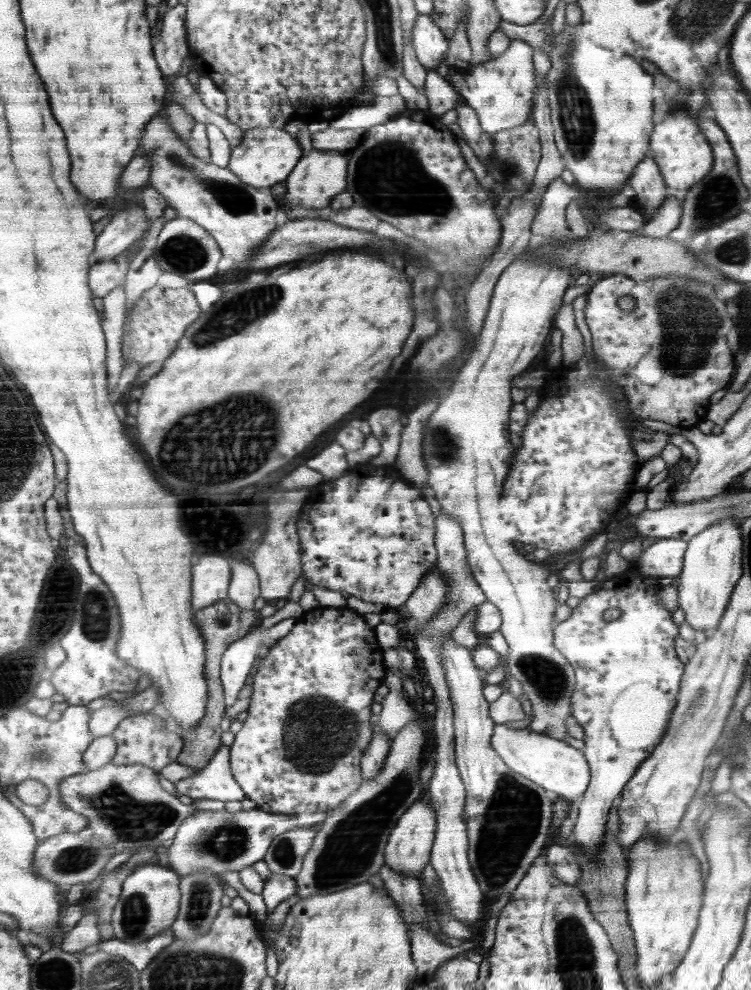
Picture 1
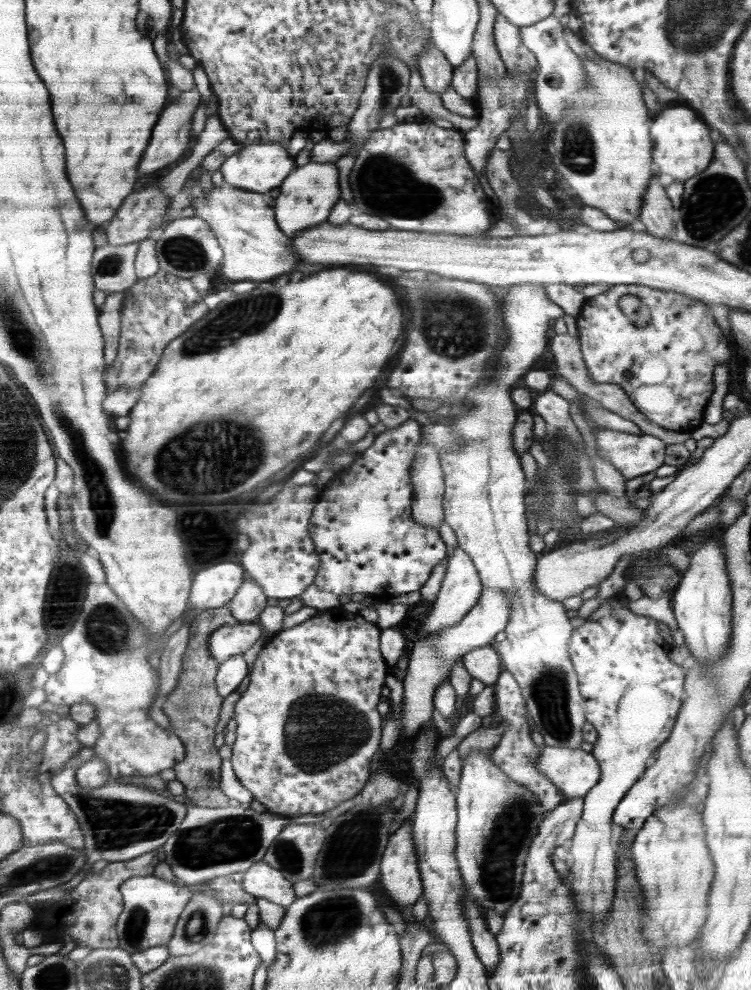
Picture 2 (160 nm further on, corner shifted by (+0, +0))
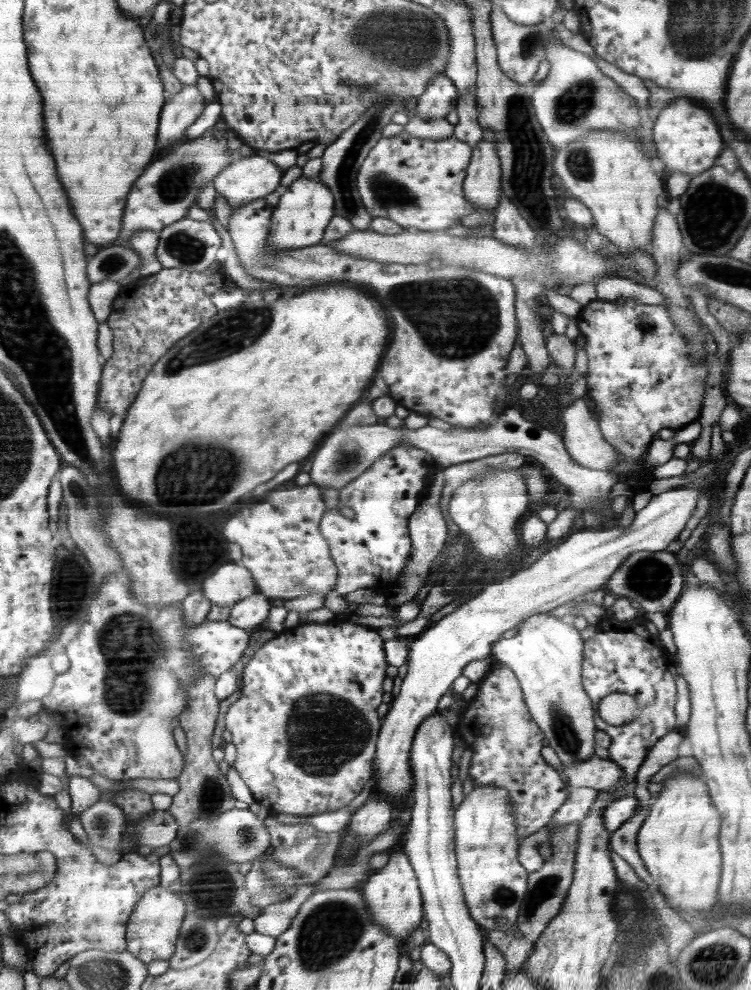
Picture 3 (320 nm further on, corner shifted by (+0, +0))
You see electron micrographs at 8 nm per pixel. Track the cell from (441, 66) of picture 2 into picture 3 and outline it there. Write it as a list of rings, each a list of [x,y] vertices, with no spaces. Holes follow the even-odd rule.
[[[441,73],[431,79],[427,89],[417,98],[415,114],[422,120],[445,118],[456,108],[458,98],[455,84]]]

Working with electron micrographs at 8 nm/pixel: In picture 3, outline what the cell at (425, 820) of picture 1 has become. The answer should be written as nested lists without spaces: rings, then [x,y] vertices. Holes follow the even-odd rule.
[[[401,844],[390,851],[389,861],[383,869],[368,876],[362,890],[376,927],[406,945],[407,938],[422,924],[423,898],[416,873]]]

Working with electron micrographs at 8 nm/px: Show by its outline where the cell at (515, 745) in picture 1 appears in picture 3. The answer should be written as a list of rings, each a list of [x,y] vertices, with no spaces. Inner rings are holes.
[[[592,756],[588,760],[563,766],[563,779],[572,789],[592,788],[596,791],[612,789],[623,778],[619,763],[610,758]]]

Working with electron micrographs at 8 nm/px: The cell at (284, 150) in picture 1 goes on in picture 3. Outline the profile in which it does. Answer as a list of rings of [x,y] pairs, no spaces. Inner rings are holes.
[[[256,152],[256,155],[248,157],[238,156],[232,161],[230,167],[224,168],[219,177],[213,180],[215,193],[223,196],[232,209],[238,209],[238,207],[262,199],[266,194],[281,189],[281,179],[284,173],[283,168],[277,166],[272,159],[267,158],[267,155],[260,155]]]

